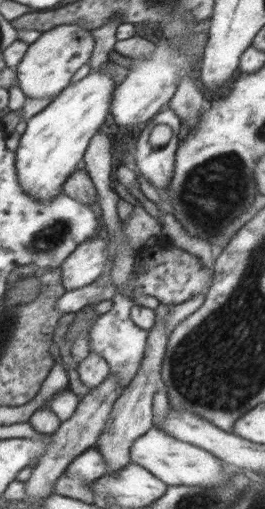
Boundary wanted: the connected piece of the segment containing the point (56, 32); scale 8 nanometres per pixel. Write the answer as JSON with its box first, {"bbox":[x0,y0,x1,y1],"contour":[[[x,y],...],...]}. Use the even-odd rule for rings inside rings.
{"bbox":[16,24,94,99],"contour":[[[62,24],[42,32],[40,37],[28,46],[26,54],[16,66],[19,89],[26,99],[49,99],[58,96],[70,79],[92,56],[94,36],[91,30],[78,24]]]}

